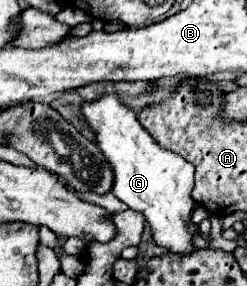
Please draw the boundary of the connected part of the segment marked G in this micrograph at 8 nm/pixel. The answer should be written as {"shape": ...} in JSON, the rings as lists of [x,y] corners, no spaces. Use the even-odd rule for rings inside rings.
{"shape":[[[103,95],[93,103],[83,103],[83,115],[91,129],[97,133],[97,145],[113,167],[113,195],[121,199],[129,209],[145,217],[155,245],[165,247],[167,253],[183,255],[197,251],[193,243],[197,225],[191,221],[191,213],[197,207],[197,203],[191,199],[195,167],[183,161],[177,153],[161,149],[155,139],[141,127],[137,115],[127,109],[117,95]]]}

